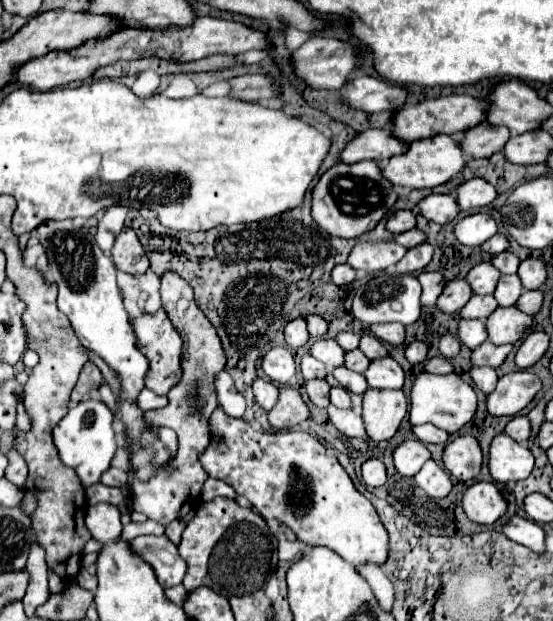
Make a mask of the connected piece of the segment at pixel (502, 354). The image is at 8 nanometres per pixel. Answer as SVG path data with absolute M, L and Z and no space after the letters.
M484 342L482 346L472 350L472 362L474 366L492 366L498 368L506 356L512 352L512 344L504 344L504 346L496 346L492 342Z

